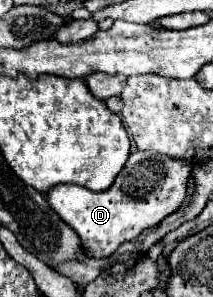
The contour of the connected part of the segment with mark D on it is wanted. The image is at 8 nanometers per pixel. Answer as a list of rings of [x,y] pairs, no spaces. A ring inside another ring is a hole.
[[[133,152],[119,172],[113,188],[101,192],[89,192],[61,184],[47,194],[51,208],[79,234],[85,254],[91,258],[109,258],[119,244],[135,240],[143,230],[157,226],[165,216],[177,212],[187,198],[187,182],[193,164],[183,158],[151,156],[147,152]]]

